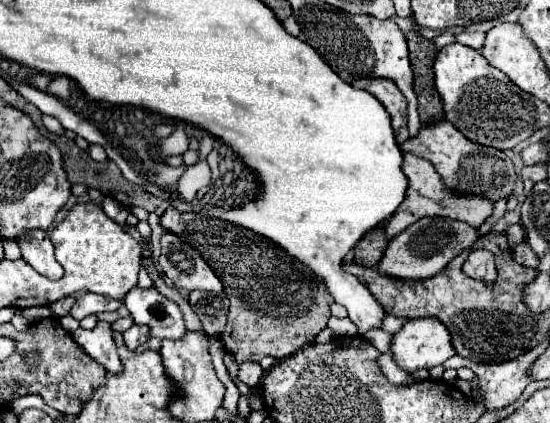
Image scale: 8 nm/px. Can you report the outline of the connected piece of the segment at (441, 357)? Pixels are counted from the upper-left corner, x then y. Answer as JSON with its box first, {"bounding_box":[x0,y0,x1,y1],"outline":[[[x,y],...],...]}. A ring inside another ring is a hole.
{"bounding_box":[391,318,455,372],"outline":[[[437,318],[407,320],[391,338],[391,354],[399,368],[415,372],[433,368],[455,354],[447,328]]]}

